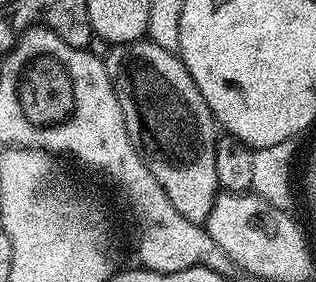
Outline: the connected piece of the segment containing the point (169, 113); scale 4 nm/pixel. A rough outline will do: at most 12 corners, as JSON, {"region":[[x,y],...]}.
{"region":[[112,45],[133,148],[206,223],[219,134],[178,53]]}

